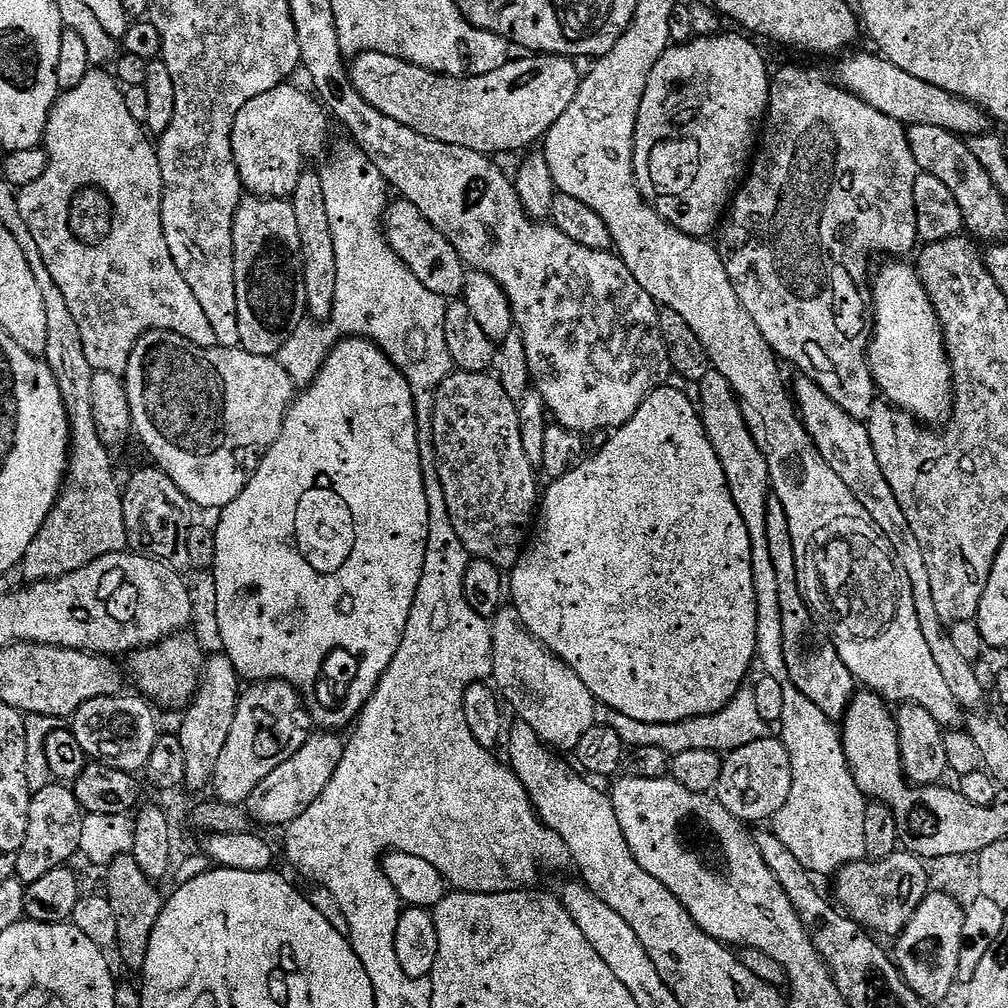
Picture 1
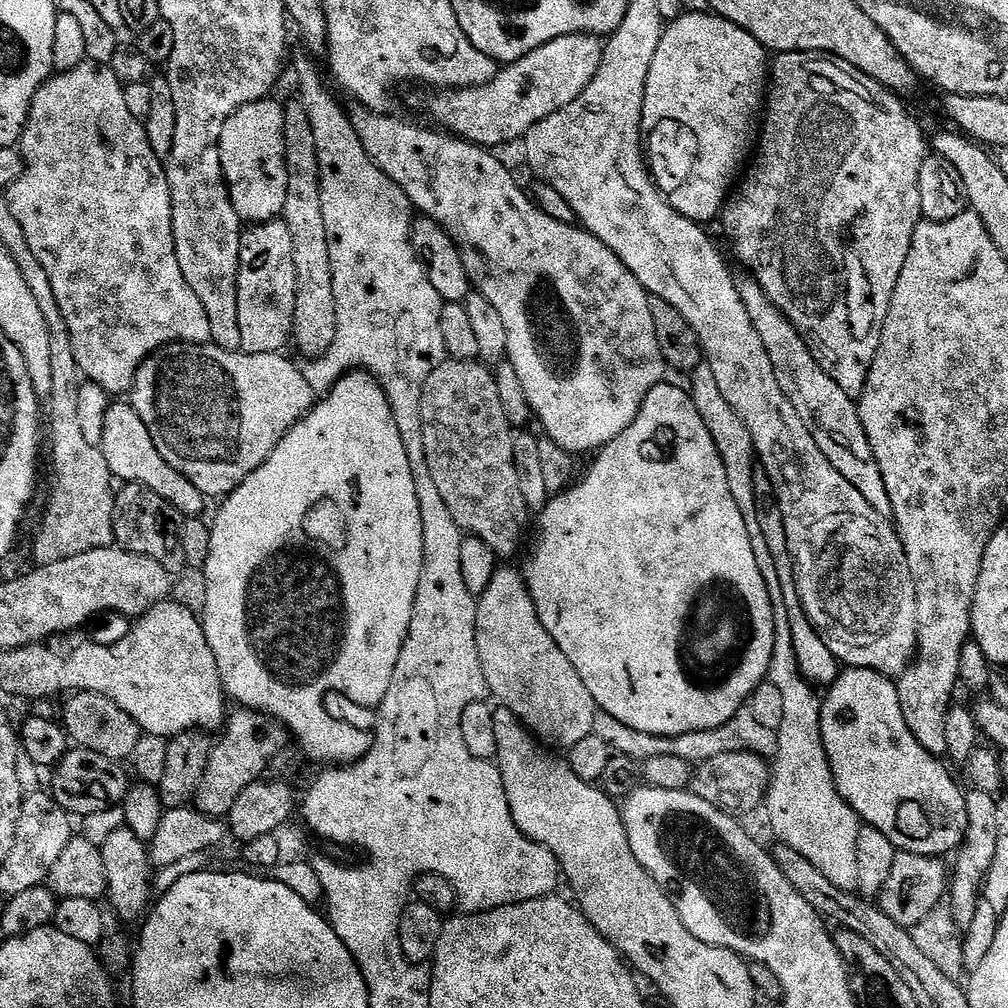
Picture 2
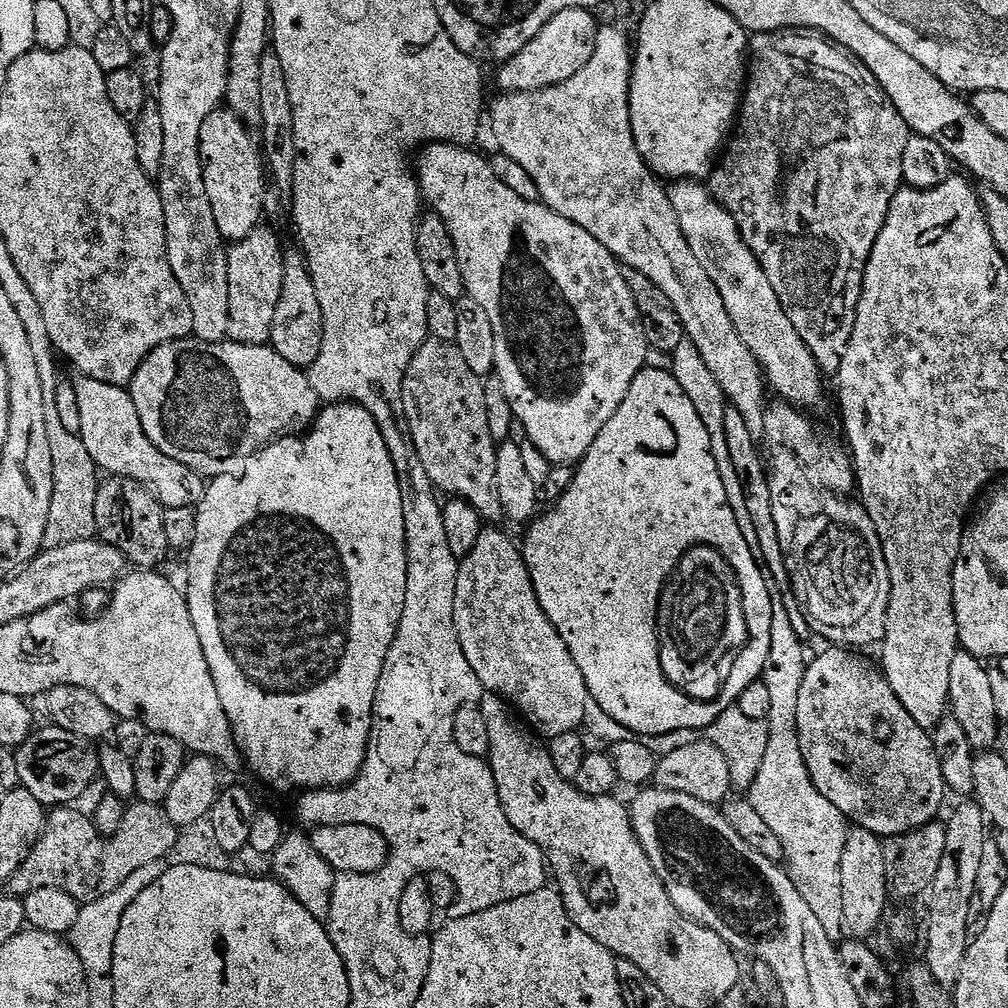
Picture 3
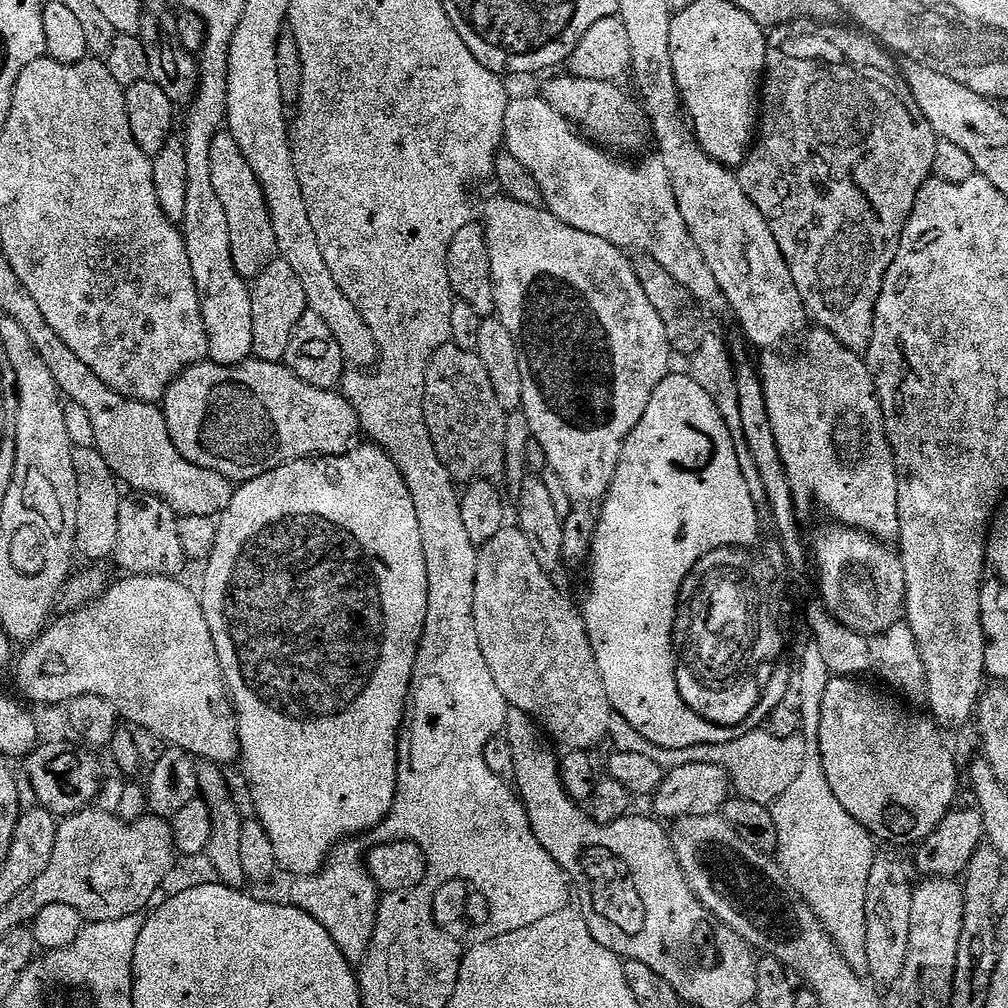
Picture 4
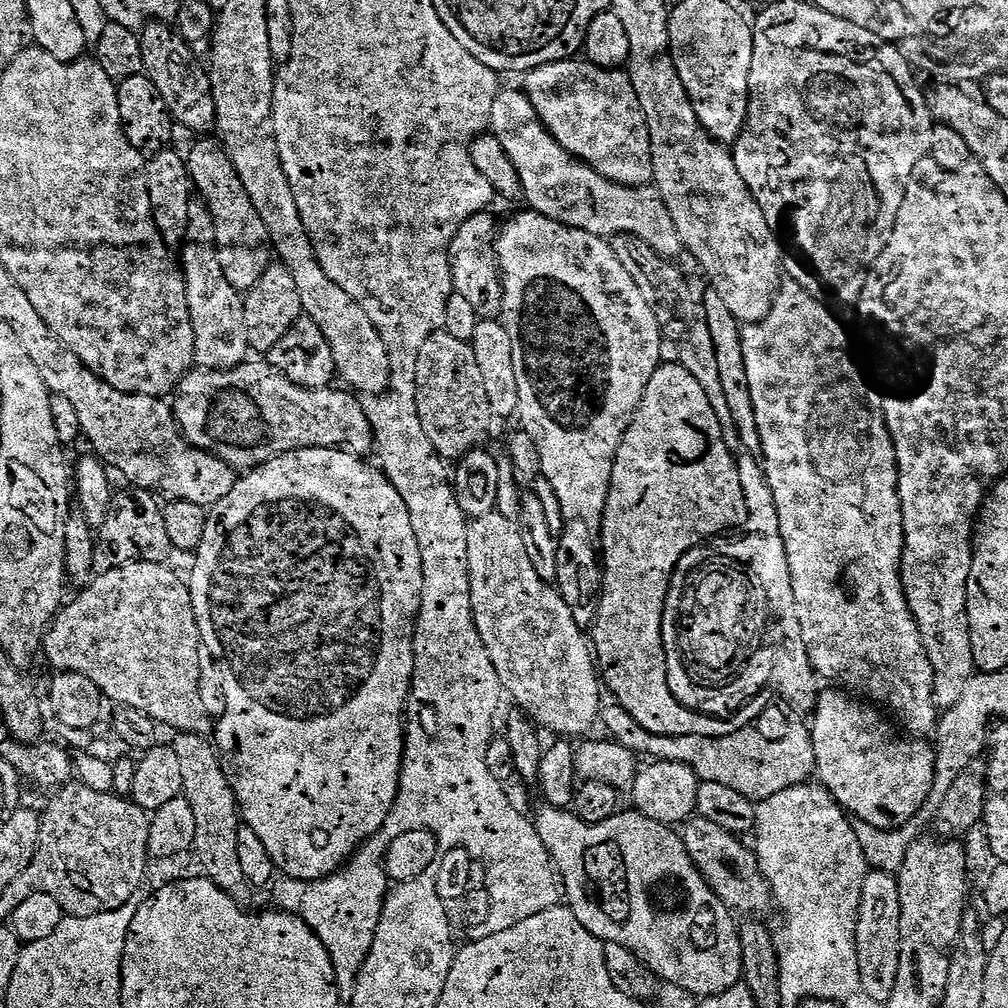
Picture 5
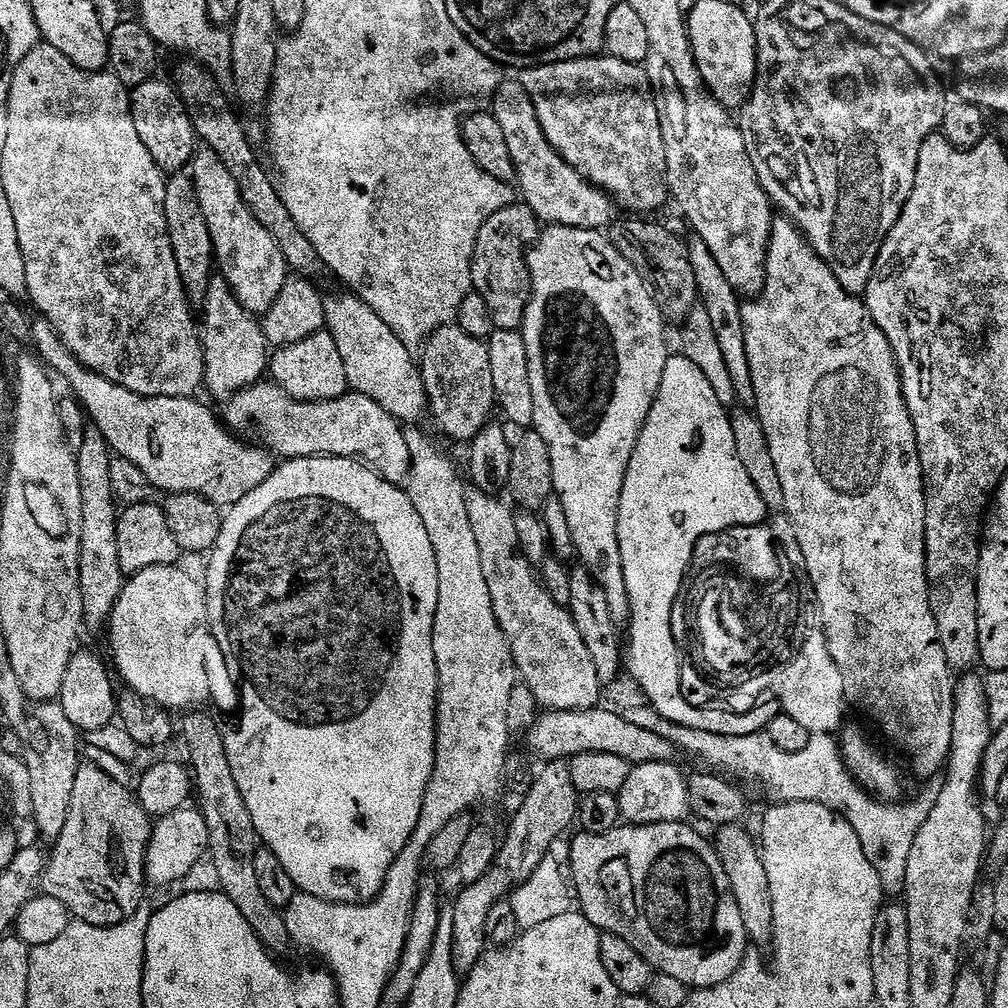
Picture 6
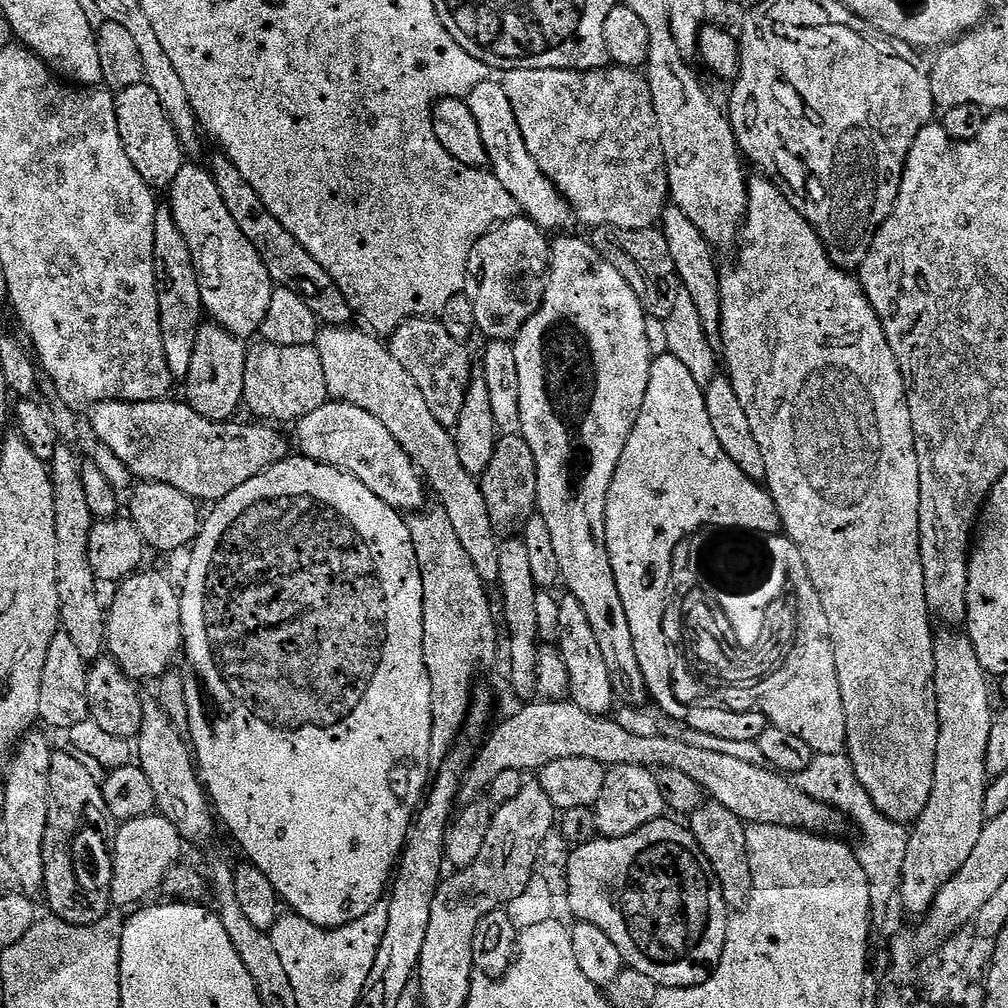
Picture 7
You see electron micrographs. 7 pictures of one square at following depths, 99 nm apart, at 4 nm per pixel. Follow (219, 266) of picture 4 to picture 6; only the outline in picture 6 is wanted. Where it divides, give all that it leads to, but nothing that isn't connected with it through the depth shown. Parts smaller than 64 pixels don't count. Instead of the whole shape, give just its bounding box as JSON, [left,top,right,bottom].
[200,282,270,394]

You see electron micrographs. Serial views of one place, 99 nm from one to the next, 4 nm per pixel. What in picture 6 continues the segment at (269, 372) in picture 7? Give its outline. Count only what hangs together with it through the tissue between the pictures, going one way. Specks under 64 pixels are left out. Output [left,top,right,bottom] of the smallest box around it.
[270,330,349,400]

